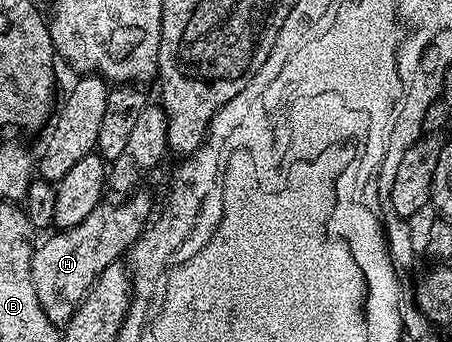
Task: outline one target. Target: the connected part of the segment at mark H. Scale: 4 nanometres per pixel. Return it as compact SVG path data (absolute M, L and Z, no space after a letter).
M142 190L131 192L120 204L104 202L96 206L93 214L85 218L85 222L77 222L77 226L56 231L43 245L36 247L31 253L31 274L33 290L37 292L37 302L41 302L41 310L56 326L67 323L75 313L75 308L85 299L95 279L103 273L105 266L116 263L119 256L128 251L138 241L139 236L148 227L152 219L151 196Z

